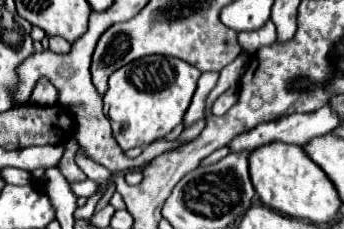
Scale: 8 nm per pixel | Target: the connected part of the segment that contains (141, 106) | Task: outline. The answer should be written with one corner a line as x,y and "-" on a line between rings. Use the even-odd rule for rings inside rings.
143,56
135,62
125,64
117,72
113,72
109,76
109,90
103,96
103,112
111,122
113,136
117,140
117,144
123,150
129,150
129,148
135,148
135,146
145,148
151,142
155,142
157,138
167,136
177,124
181,124
183,114
189,108
191,96
197,88
199,76
201,76
201,72
195,66
191,66
191,64
187,64
179,58
169,58
169,56

